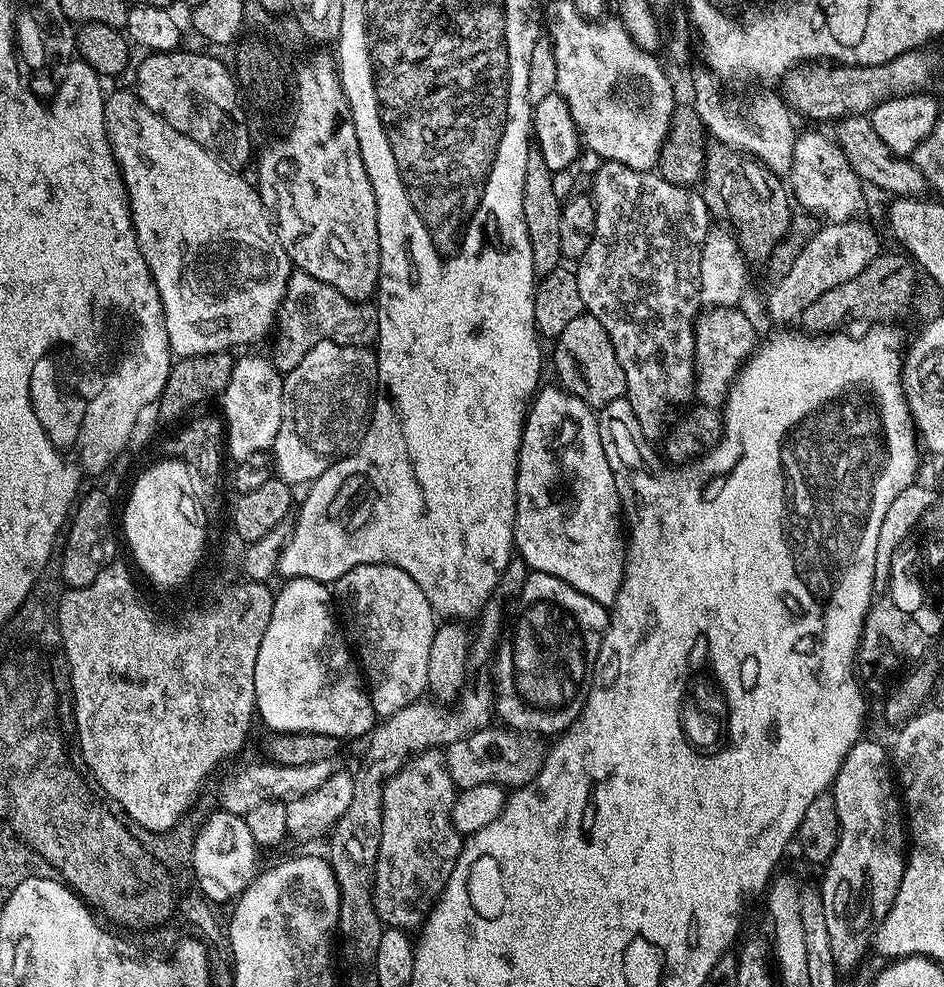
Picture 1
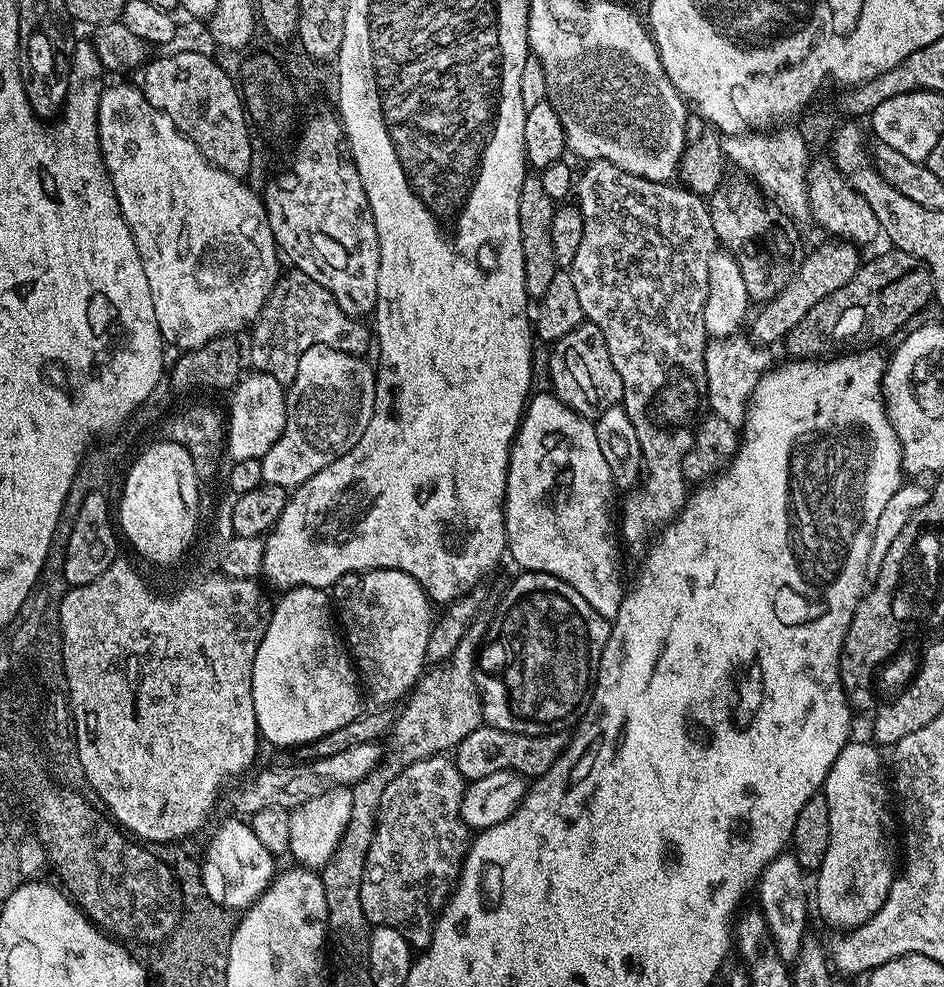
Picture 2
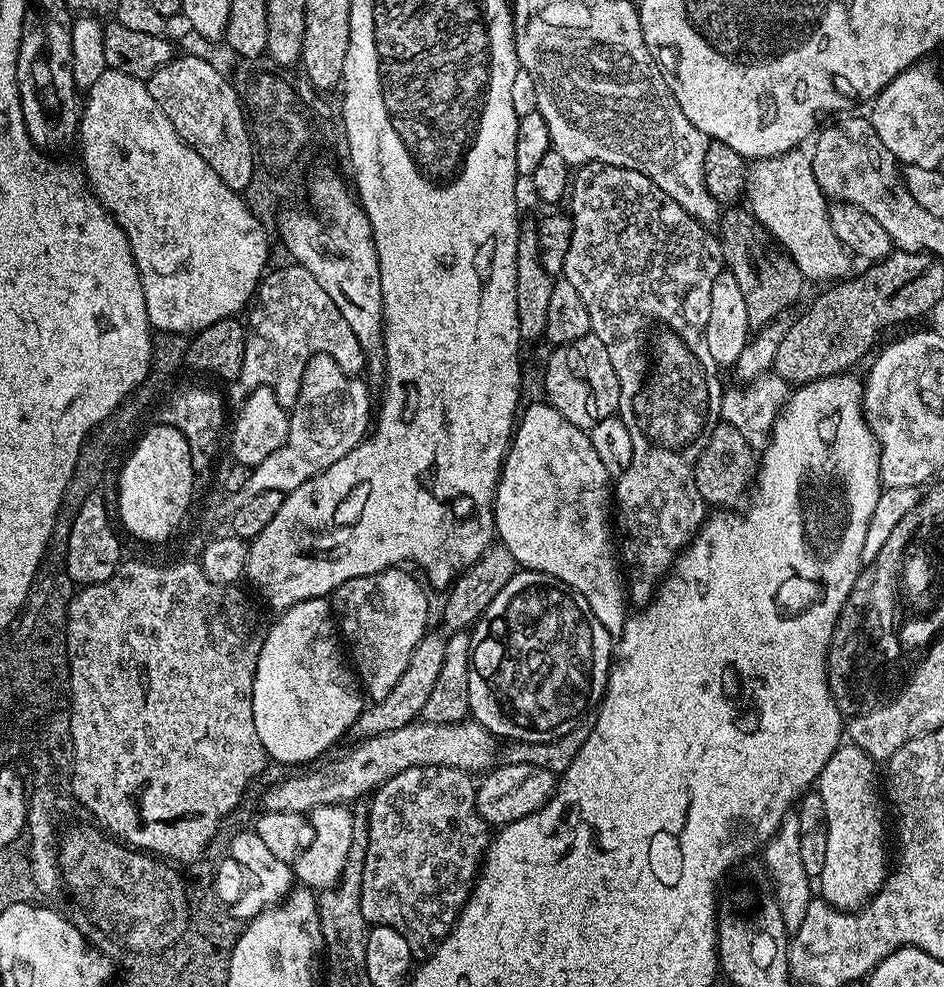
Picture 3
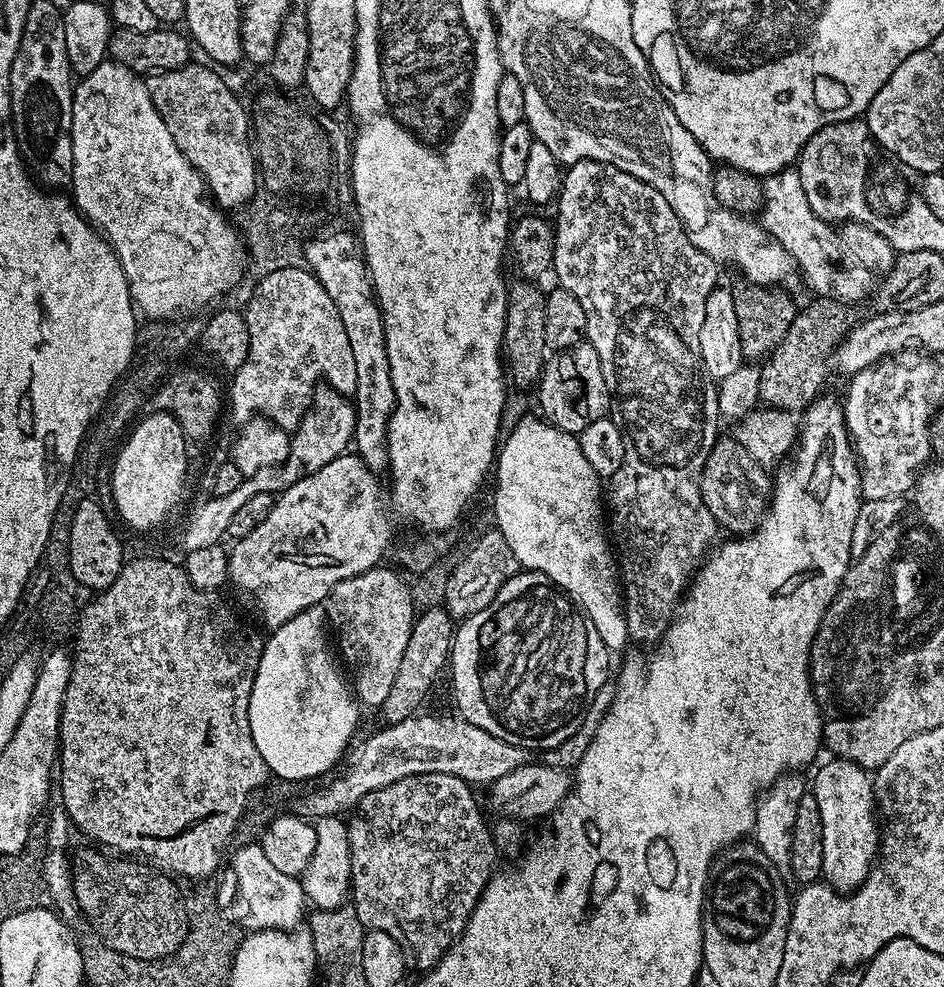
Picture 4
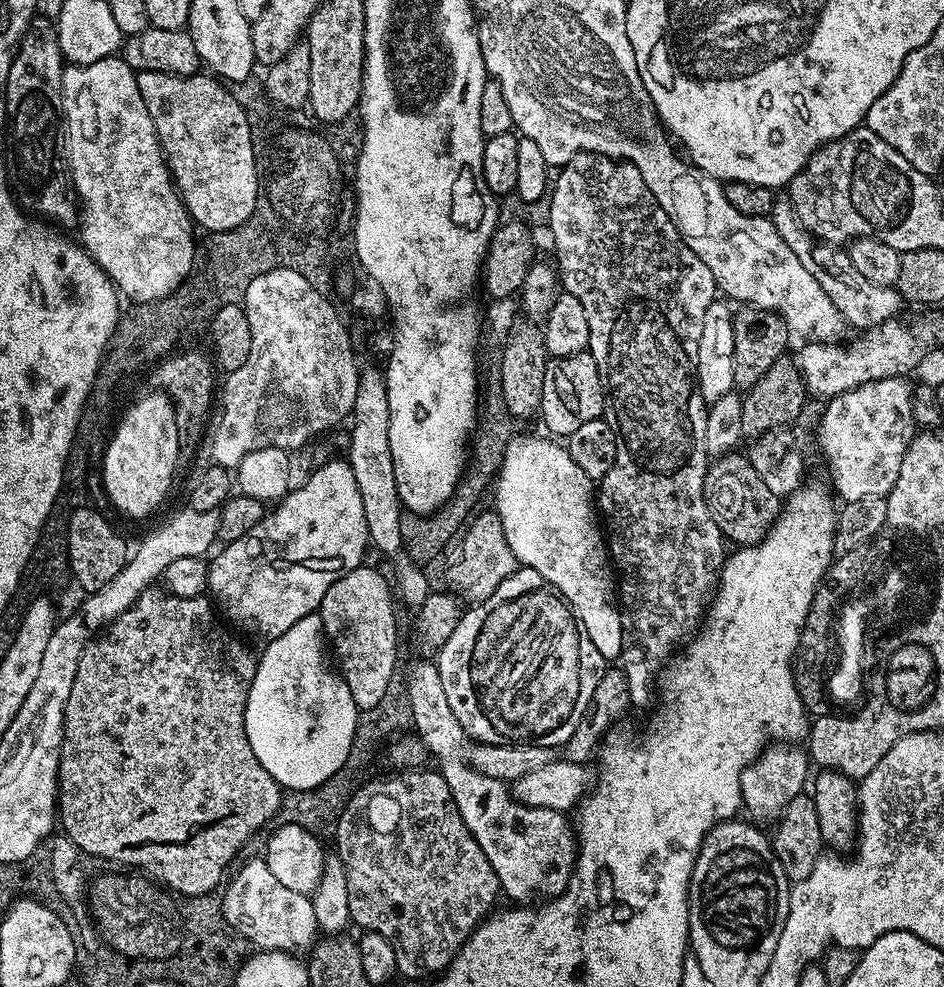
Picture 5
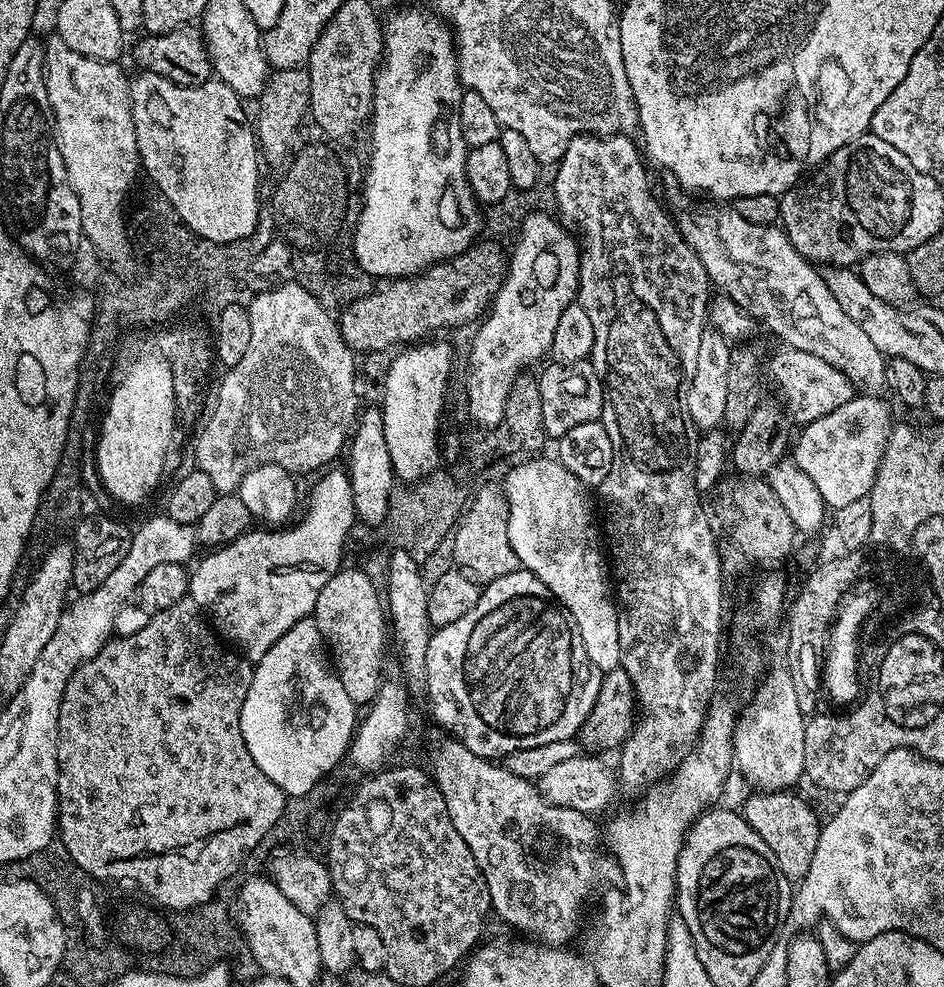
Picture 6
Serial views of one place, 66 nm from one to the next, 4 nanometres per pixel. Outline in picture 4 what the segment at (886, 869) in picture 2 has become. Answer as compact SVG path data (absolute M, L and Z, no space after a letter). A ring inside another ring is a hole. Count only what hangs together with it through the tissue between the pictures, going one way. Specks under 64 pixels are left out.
M828 758L828 761L821 766L816 772L816 777L810 780L810 795L818 802L818 814L822 814L822 866L824 867L822 876L827 883L835 886L840 890L852 890L864 883L868 876L869 870L878 855L878 816L874 811L876 808L876 793L874 791L874 780L865 769L859 764L850 762L849 760L841 760L839 758Z

